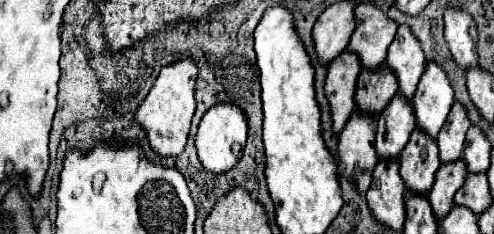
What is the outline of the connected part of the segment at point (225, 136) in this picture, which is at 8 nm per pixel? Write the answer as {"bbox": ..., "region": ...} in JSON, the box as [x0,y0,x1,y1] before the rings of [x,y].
{"bbox":[196,103,248,175],"region":[[[218,103],[214,105],[200,121],[198,125],[198,133],[196,133],[196,149],[198,149],[198,157],[202,161],[202,167],[214,175],[220,173],[228,173],[232,167],[236,167],[236,163],[242,157],[242,149],[246,143],[246,133],[248,133],[248,125],[246,125],[246,117],[244,113],[230,105],[230,103]]]}

